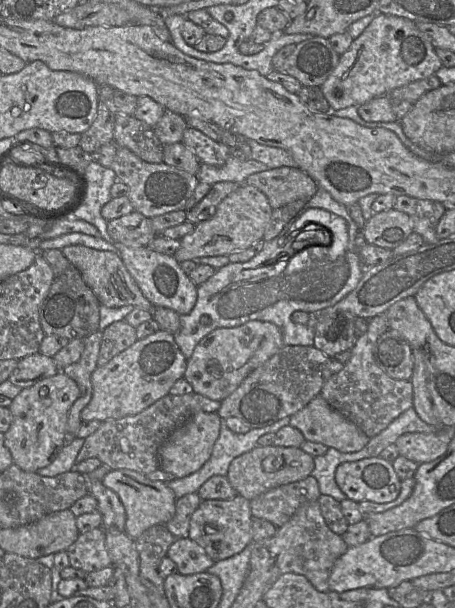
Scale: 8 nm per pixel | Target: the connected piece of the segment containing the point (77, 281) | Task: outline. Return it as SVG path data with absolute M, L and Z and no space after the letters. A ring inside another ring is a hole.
M60 249L41 251L53 271L53 282L41 307L39 322L45 335L72 339L86 339L99 330L100 302L84 282L80 272Z

